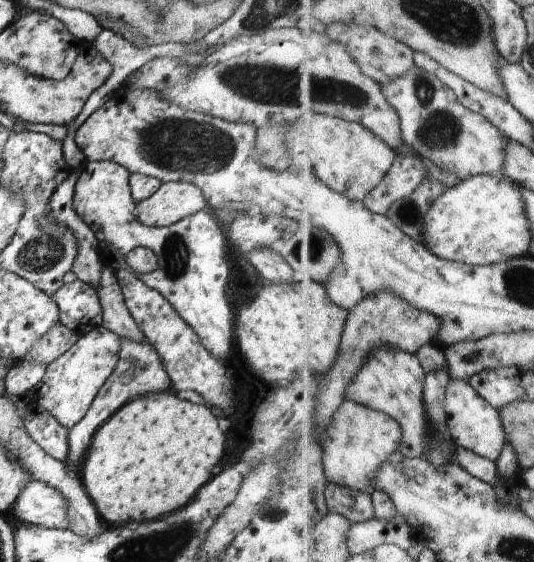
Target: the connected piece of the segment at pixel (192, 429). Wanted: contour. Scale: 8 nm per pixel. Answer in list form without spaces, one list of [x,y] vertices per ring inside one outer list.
[[[166,391],[143,394],[118,409],[95,432],[78,472],[103,521],[111,525],[151,521],[187,505],[197,489],[212,478],[213,465],[223,455],[226,438],[217,423],[218,418],[209,406],[178,399]]]

